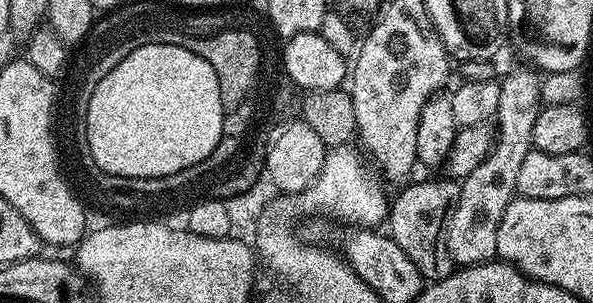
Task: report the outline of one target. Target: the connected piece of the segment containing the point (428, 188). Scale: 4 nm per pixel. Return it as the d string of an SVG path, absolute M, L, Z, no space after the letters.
M452 179L443 180L413 180L408 183L413 185L405 184L405 189L397 197L391 198L386 218L386 229L394 243L406 251L406 256L413 261L414 267L418 267L428 283L446 279L454 271L450 252L447 251L446 235L455 205L459 201L460 185Z

